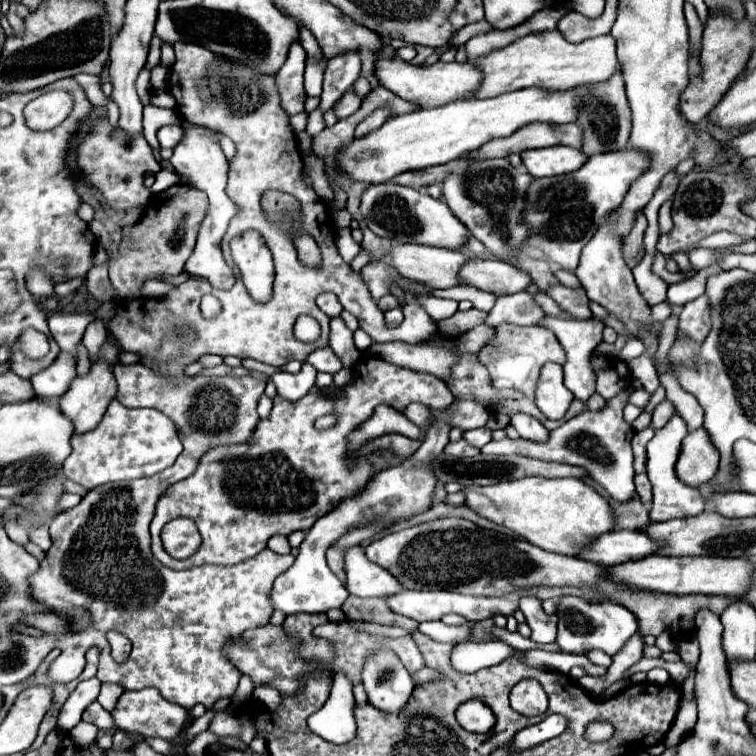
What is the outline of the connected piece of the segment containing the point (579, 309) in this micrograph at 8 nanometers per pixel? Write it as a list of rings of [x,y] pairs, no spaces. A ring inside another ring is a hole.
[[[556,284],[548,290],[548,296],[552,296],[556,300],[556,304],[566,310],[568,314],[572,314],[574,318],[590,318],[592,312],[588,308],[588,298],[584,294],[584,290],[572,290],[572,288],[566,288],[562,284]]]

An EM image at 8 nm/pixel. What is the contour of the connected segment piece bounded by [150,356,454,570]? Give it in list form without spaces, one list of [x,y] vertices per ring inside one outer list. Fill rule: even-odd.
[[[376,356],[364,358],[356,366],[356,370],[358,370],[358,376],[354,378],[354,382],[342,386],[338,392],[326,394],[316,388],[316,392],[310,390],[304,398],[296,402],[286,400],[276,394],[270,418],[262,418],[258,422],[250,440],[240,442],[240,444],[210,448],[206,456],[200,458],[198,468],[192,476],[172,484],[158,498],[156,514],[150,524],[154,556],[172,570],[186,570],[186,568],[194,568],[202,564],[228,564],[230,566],[230,564],[238,564],[246,558],[260,554],[266,548],[268,538],[276,534],[288,536],[290,532],[296,532],[296,530],[310,530],[314,520],[330,512],[338,500],[356,494],[374,476],[374,470],[370,468],[370,464],[354,464],[352,468],[352,462],[350,462],[352,456],[348,454],[350,452],[348,434],[354,432],[362,422],[366,422],[374,414],[376,406],[386,404],[386,406],[396,408],[398,412],[404,412],[408,404],[420,402],[430,410],[446,410],[454,402],[454,396],[444,380],[438,380],[436,376],[426,374],[426,372],[414,372],[410,368],[386,362],[384,358],[376,358]],[[324,414],[334,414],[338,422],[328,430],[316,430],[314,420]],[[180,516],[192,518],[202,534],[202,546],[188,562],[174,560],[170,554],[166,554],[160,542],[162,526]]]

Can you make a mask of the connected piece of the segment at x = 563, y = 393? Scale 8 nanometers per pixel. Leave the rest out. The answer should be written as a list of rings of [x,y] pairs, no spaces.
[[[546,364],[540,372],[540,380],[536,388],[536,406],[548,418],[562,418],[572,400],[574,396],[564,388],[562,382],[562,366]]]

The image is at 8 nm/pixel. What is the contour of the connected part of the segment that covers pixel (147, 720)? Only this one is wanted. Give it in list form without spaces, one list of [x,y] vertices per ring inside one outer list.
[[[144,688],[144,690],[136,690],[136,692],[126,690],[120,696],[120,700],[112,712],[112,718],[114,718],[116,728],[124,730],[126,734],[138,734],[142,738],[162,738],[162,740],[172,742],[182,732],[182,728],[188,720],[188,712],[182,706],[164,700],[156,688]]]

